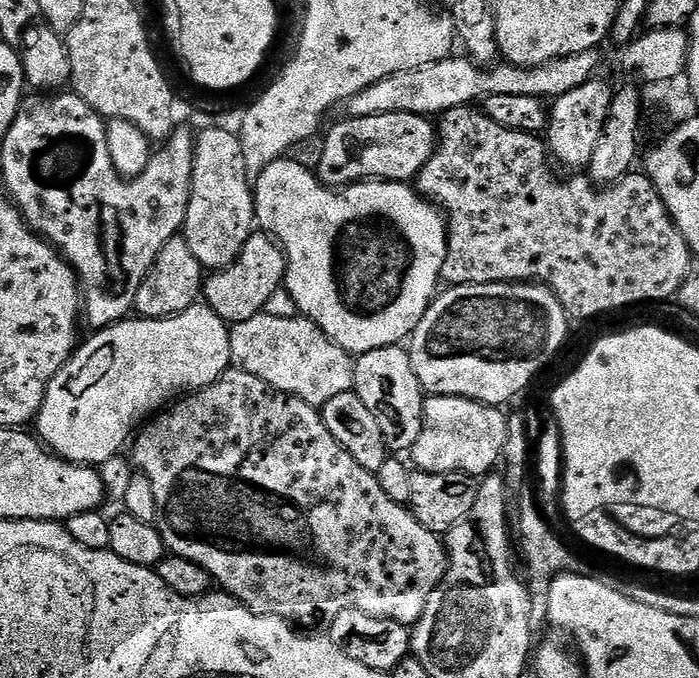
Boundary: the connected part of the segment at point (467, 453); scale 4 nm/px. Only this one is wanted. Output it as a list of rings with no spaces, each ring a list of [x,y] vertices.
[[[428,396],[424,402],[422,434],[410,450],[411,463],[419,471],[446,474],[465,472],[483,478],[501,463],[506,446],[508,416],[499,407],[457,396]]]

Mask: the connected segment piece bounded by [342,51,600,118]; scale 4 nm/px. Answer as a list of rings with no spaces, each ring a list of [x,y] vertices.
[[[595,51],[570,54],[549,64],[533,68],[519,68],[517,64],[497,63],[493,67],[480,67],[472,59],[453,55],[446,60],[430,62],[414,70],[402,70],[374,82],[358,94],[351,96],[342,105],[343,115],[348,118],[370,118],[374,114],[418,114],[429,118],[439,117],[455,108],[475,105],[489,94],[526,94],[545,102],[557,100],[562,94],[582,86],[582,82],[593,79],[600,60]]]

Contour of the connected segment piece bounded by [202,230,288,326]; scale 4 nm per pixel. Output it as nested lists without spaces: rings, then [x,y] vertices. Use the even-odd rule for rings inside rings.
[[[263,230],[253,231],[252,237],[242,246],[242,254],[229,268],[213,271],[205,279],[202,293],[203,303],[218,314],[228,325],[246,322],[246,318],[254,318],[269,307],[272,295],[281,291],[284,275],[288,269],[288,260],[284,257],[284,249]]]

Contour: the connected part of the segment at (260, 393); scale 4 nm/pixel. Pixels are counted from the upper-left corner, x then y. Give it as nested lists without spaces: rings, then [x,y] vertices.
[[[229,367],[210,386],[177,399],[167,410],[151,417],[139,429],[135,440],[131,445],[130,459],[143,476],[150,478],[150,486],[154,486],[154,499],[158,501],[155,525],[164,539],[165,549],[173,556],[198,562],[198,566],[202,566],[219,587],[220,584],[224,587],[221,589],[227,595],[254,614],[273,616],[301,629],[308,628],[304,630],[320,630],[323,624],[324,627],[331,625],[332,619],[342,614],[342,610],[362,610],[371,616],[414,626],[422,618],[430,594],[434,594],[446,574],[448,550],[445,541],[437,533],[426,530],[426,526],[414,518],[411,507],[394,502],[394,498],[382,491],[382,482],[378,482],[376,474],[359,464],[344,449],[342,442],[326,430],[321,409],[262,382],[262,378],[254,378],[254,374],[246,374],[246,370]]]

